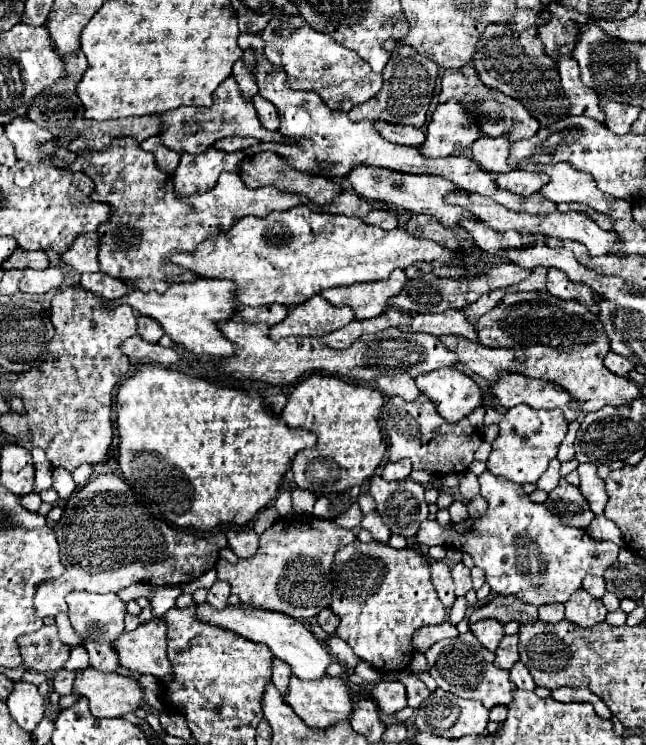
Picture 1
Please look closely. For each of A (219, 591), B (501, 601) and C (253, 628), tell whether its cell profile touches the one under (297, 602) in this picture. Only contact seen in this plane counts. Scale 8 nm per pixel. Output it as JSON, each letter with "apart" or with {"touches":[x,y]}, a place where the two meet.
{"A":{"touches":[227,582]},"B":"apart","C":{"touches":[272,611]}}

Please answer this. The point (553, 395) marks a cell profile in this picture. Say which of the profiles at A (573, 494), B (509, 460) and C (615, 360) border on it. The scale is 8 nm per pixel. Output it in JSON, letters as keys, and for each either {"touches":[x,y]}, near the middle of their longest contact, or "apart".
{"A":"apart","B":{"touches":[542,409]},"C":"apart"}

